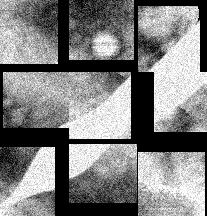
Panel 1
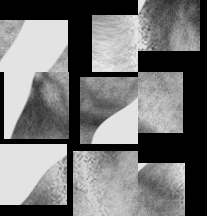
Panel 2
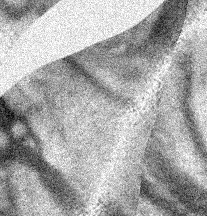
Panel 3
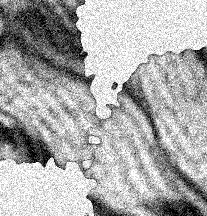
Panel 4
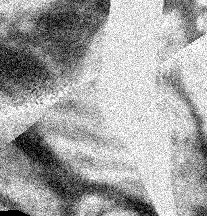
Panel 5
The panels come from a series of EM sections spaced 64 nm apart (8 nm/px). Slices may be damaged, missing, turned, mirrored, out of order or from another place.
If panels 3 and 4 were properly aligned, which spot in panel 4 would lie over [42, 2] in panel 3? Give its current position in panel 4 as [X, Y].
[19, 22]

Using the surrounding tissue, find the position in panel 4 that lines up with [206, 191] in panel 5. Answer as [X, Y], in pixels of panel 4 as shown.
[183, 189]

